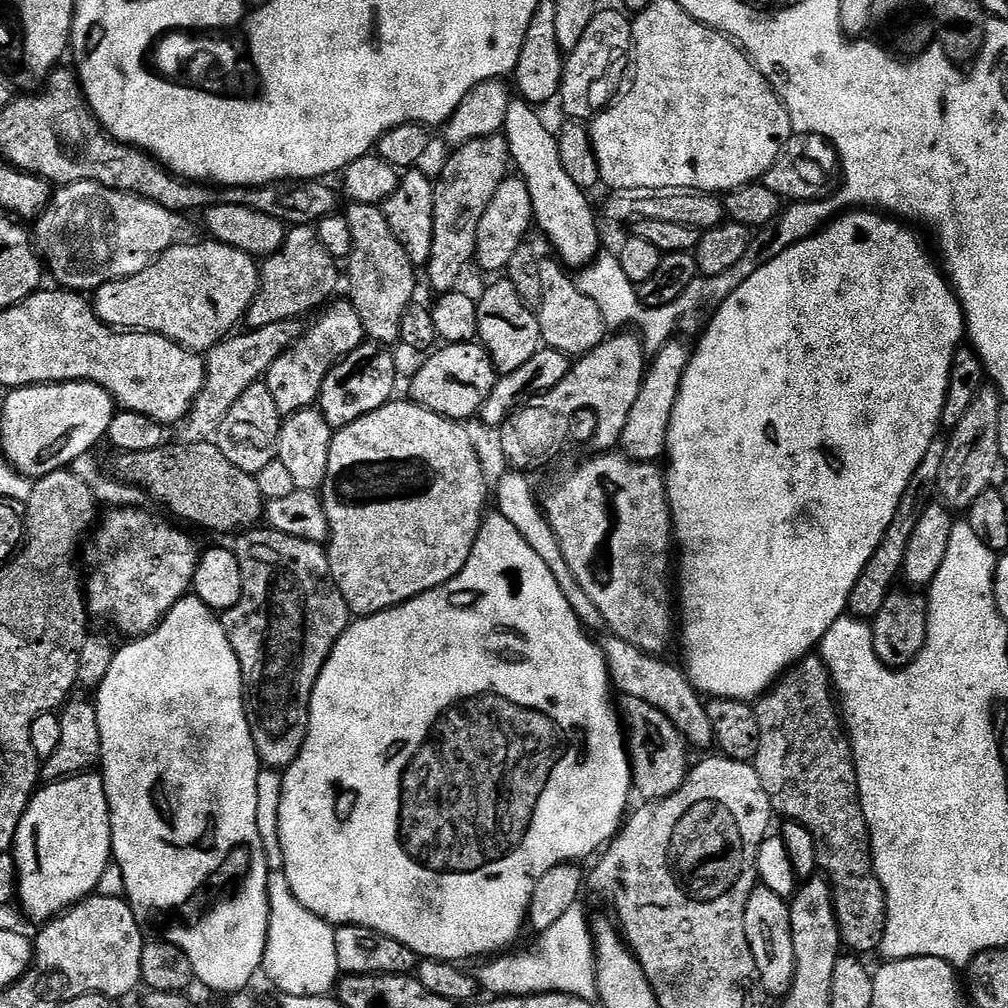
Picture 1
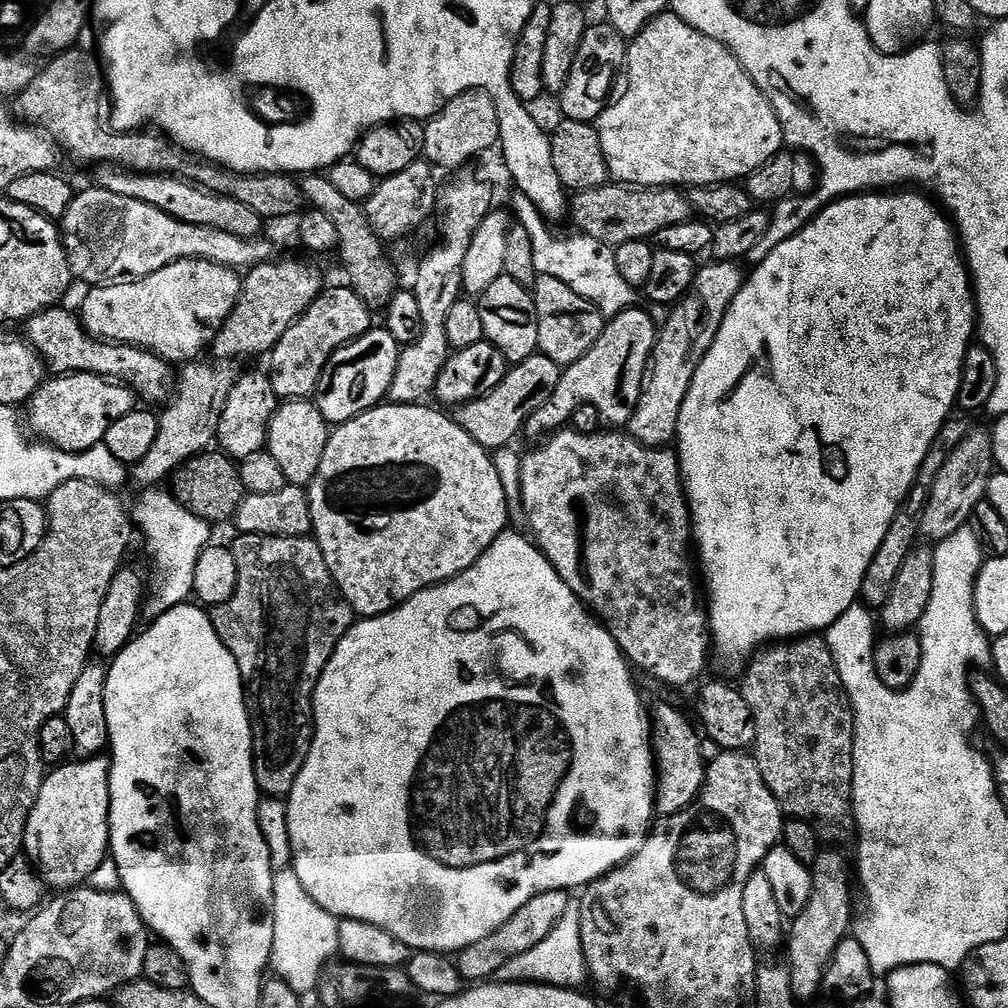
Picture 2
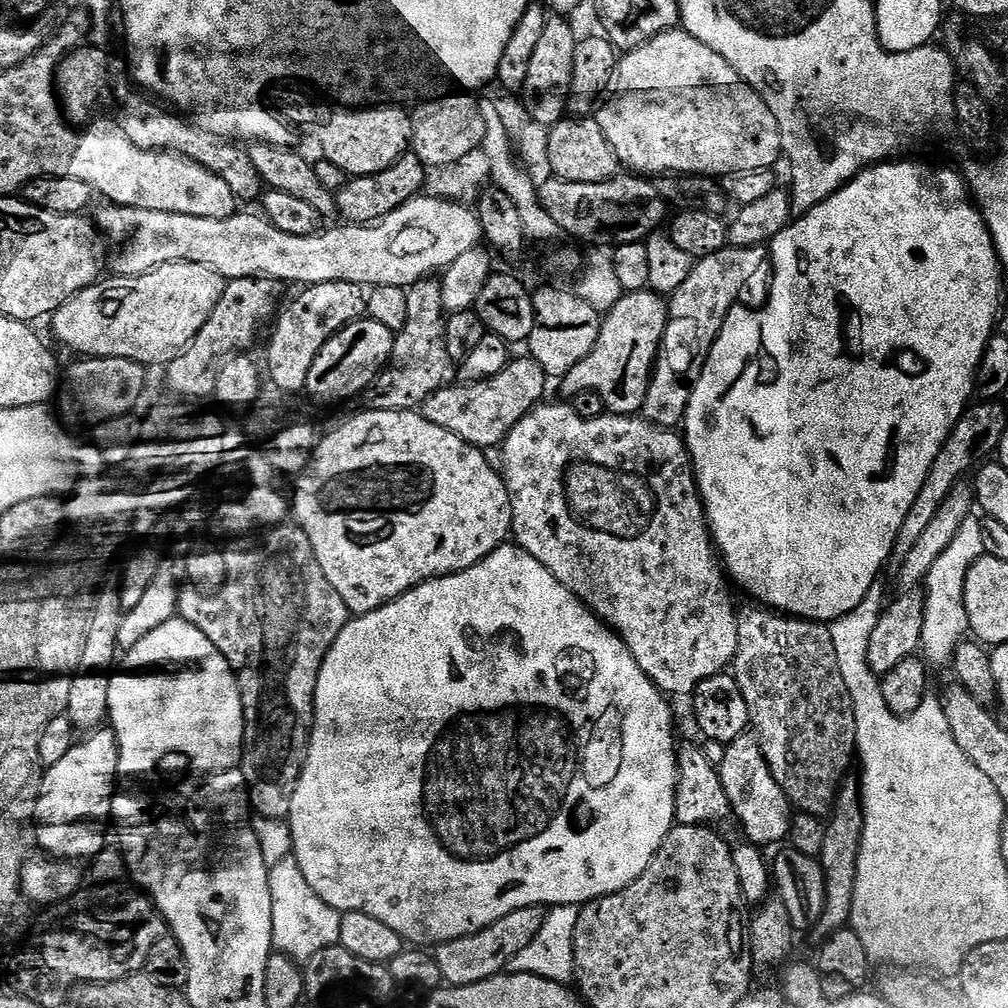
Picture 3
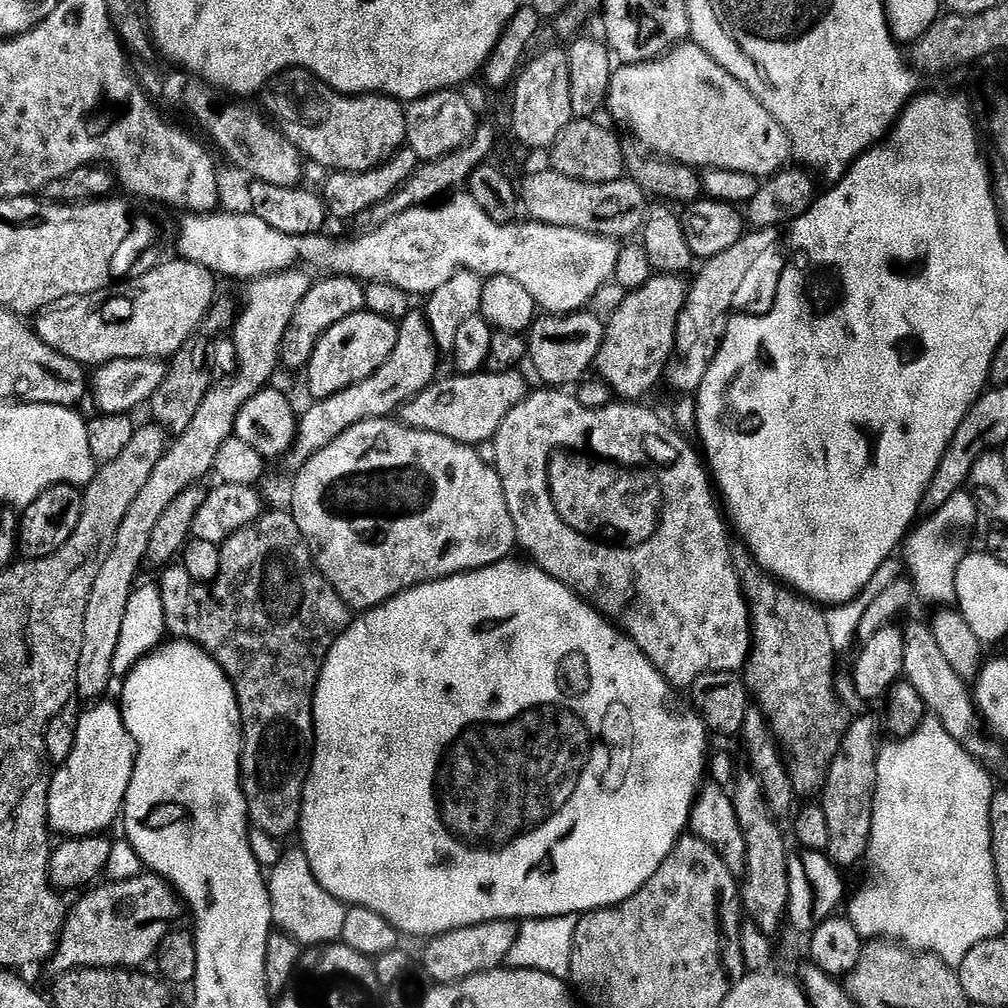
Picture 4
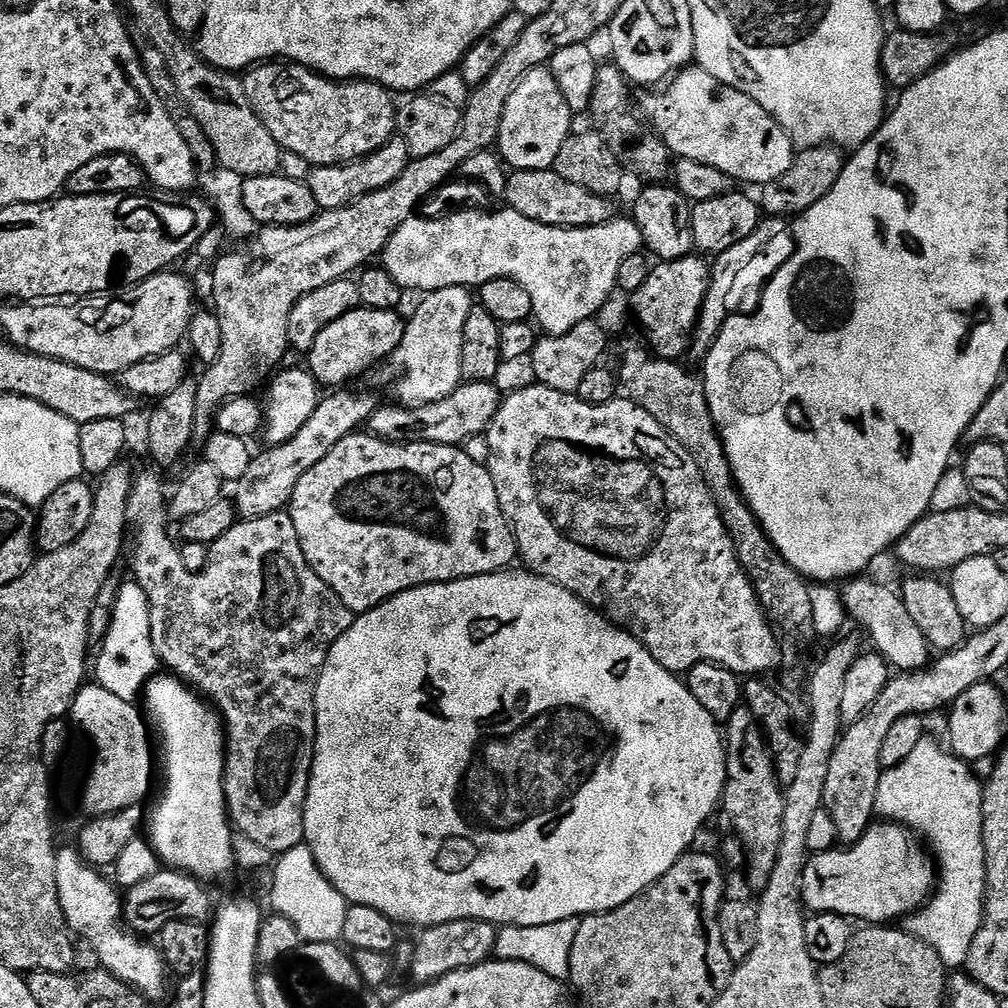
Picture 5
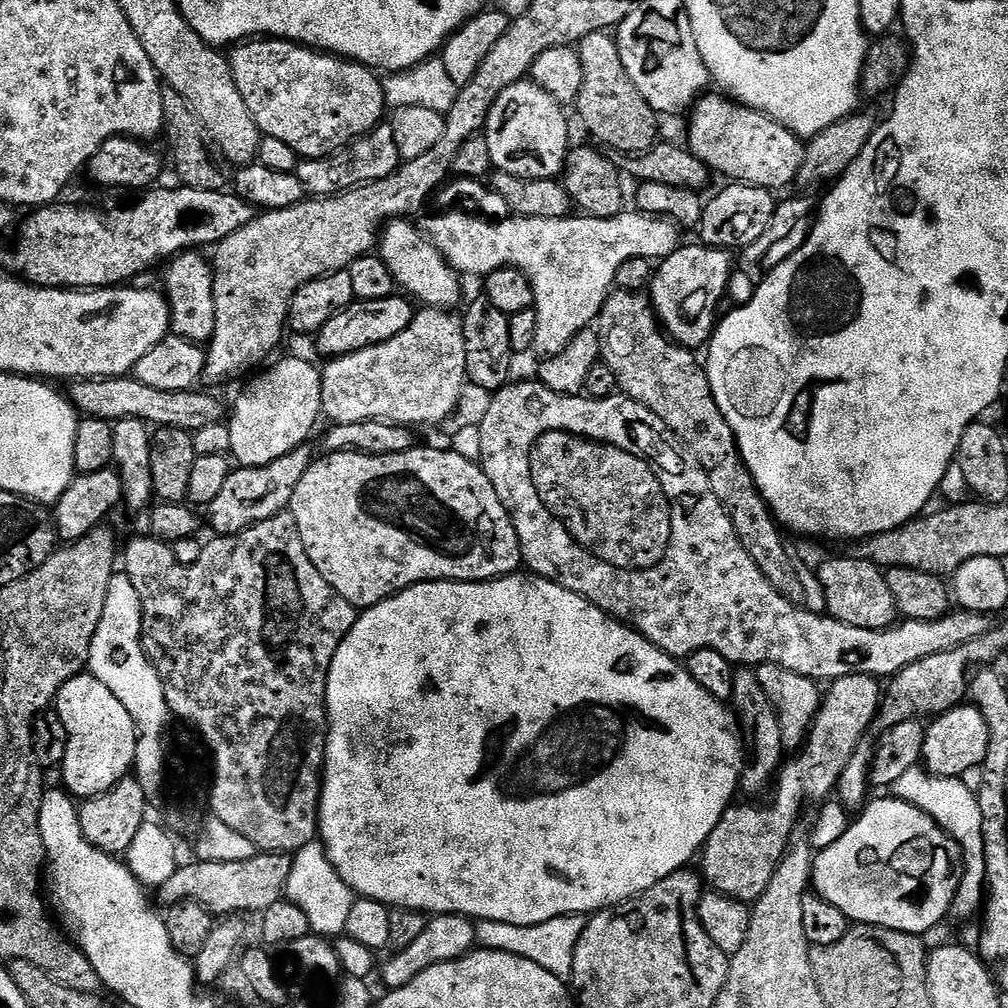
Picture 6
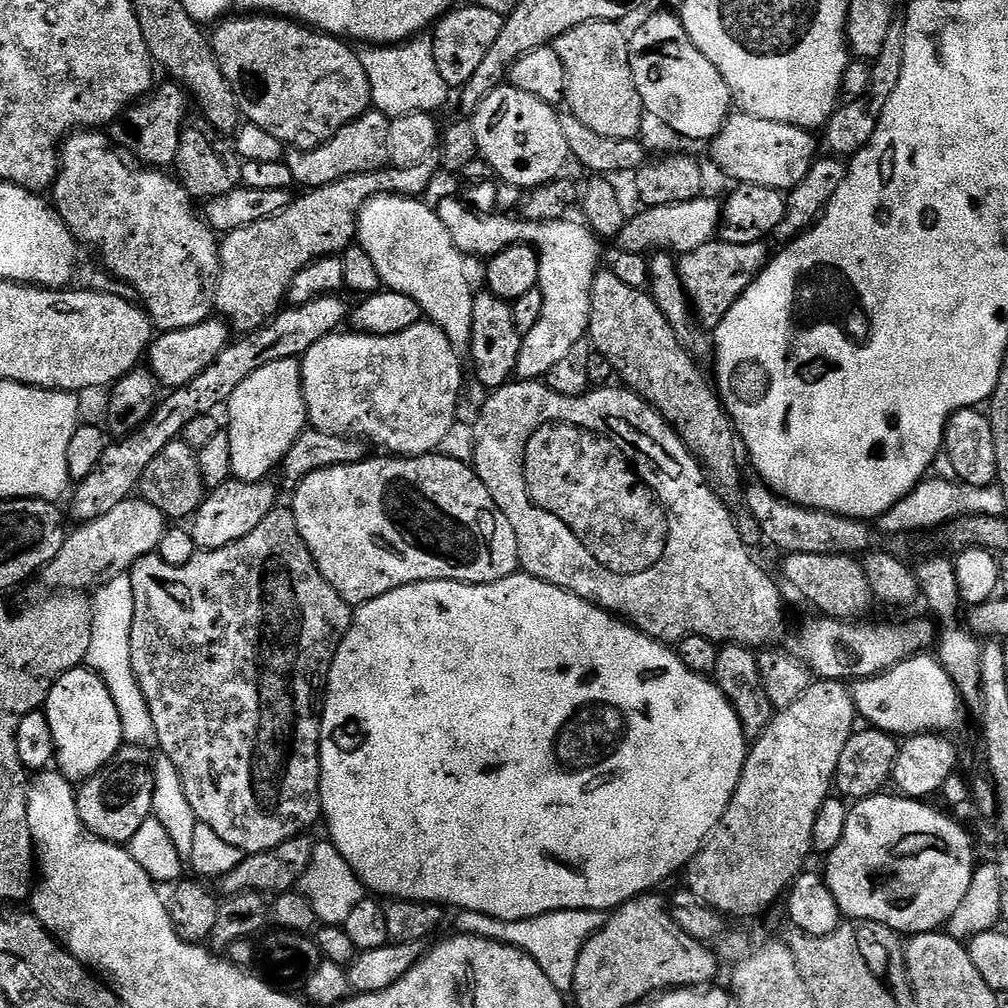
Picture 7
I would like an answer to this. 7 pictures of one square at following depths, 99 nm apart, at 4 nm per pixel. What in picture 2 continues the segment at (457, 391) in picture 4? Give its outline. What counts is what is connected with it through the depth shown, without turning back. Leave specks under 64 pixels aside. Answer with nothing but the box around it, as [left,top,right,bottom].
[454,354,561,450]

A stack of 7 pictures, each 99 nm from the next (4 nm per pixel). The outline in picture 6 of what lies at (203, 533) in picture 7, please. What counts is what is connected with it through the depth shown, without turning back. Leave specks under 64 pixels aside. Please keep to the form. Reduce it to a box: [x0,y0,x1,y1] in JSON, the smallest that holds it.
[206,446,314,537]

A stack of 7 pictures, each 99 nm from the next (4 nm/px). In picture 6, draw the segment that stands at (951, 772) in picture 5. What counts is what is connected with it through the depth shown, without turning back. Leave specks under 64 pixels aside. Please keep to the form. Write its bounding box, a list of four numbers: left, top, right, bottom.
[894,767,986,922]

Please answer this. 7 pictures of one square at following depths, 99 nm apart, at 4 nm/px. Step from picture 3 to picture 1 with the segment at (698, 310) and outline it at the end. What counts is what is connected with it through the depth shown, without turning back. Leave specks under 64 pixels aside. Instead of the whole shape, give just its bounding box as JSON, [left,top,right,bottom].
[618,338,693,464]

